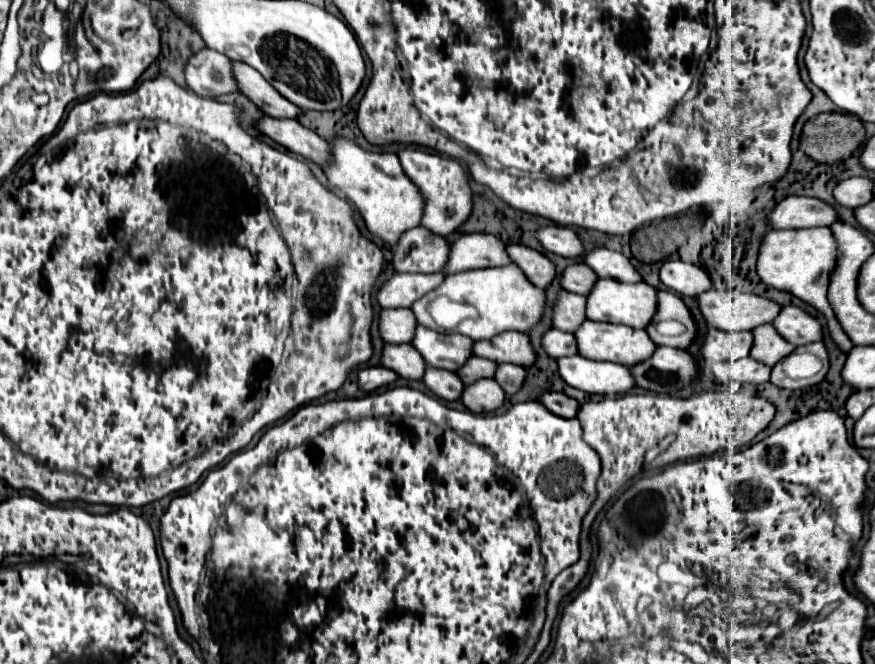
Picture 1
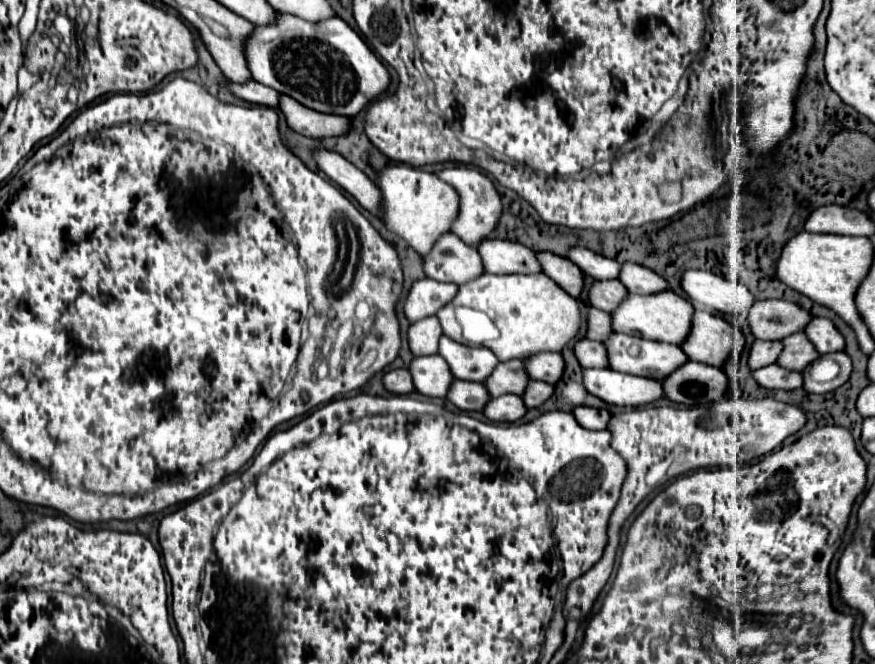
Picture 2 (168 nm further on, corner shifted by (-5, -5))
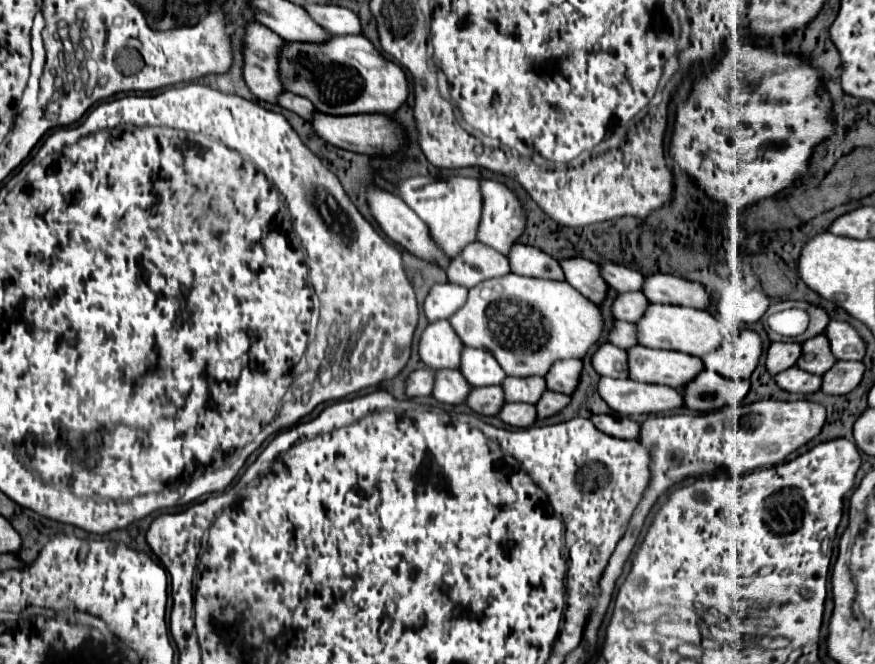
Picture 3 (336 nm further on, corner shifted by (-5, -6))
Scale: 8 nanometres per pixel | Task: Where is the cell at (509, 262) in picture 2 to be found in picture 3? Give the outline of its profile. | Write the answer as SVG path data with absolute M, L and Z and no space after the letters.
M516 244L508 254L508 258L514 274L544 278L544 280L564 280L560 262L534 246Z

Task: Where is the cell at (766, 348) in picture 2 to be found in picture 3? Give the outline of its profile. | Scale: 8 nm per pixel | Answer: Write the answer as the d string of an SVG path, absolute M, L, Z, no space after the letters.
M772 342L766 358L766 368L770 374L780 374L792 366L796 366L802 354L802 344L796 342Z

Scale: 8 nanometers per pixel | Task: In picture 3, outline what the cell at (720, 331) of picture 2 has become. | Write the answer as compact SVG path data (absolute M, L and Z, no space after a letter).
M744 330L714 354L702 356L706 370L714 370L734 380L748 380L762 356L762 338L754 330Z

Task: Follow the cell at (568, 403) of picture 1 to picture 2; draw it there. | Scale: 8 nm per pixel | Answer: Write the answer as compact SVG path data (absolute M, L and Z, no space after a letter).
M576 407L572 415L586 429L606 429L608 419L610 419L610 411L594 409L594 407Z

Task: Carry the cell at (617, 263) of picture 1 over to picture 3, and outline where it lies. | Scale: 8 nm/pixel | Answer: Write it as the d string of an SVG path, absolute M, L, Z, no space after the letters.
M652 274L646 276L644 296L652 304L676 304L676 306L694 306L708 310L710 292L700 282L690 282L672 274Z

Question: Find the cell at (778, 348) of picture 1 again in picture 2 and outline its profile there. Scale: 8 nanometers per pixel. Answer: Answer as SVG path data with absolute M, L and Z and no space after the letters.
M792 333L788 339L782 339L782 357L778 357L776 365L792 369L792 371L802 371L808 363L812 363L818 357L814 345L806 339L806 335Z

